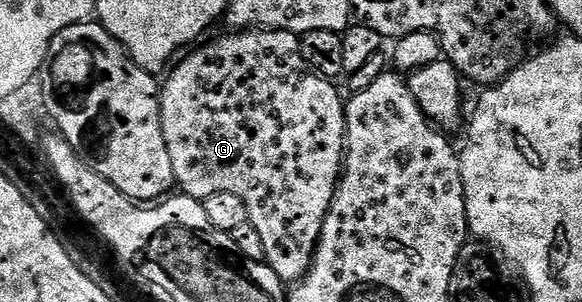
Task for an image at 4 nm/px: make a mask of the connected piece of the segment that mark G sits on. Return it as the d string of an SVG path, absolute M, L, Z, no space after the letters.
M259 26L243 30L228 30L225 33L225 36L210 41L205 48L197 47L192 50L197 50L197 52L190 53L176 69L173 67L163 77L165 80L162 80L160 121L162 122L162 134L166 138L166 150L170 150L170 166L174 166L175 187L183 195L192 196L201 202L210 198L210 194L238 194L238 198L242 198L242 203L246 206L249 224L254 226L254 230L258 230L262 238L264 263L270 266L270 270L274 270L274 274L278 274L280 280L296 282L303 278L312 264L316 253L316 243L319 242L322 234L324 219L330 210L336 193L336 185L339 184L342 175L346 151L344 147L346 100L345 97L340 97L339 90L332 85L335 83L329 77L313 72L309 68L306 58L300 53L300 36L297 33Z

